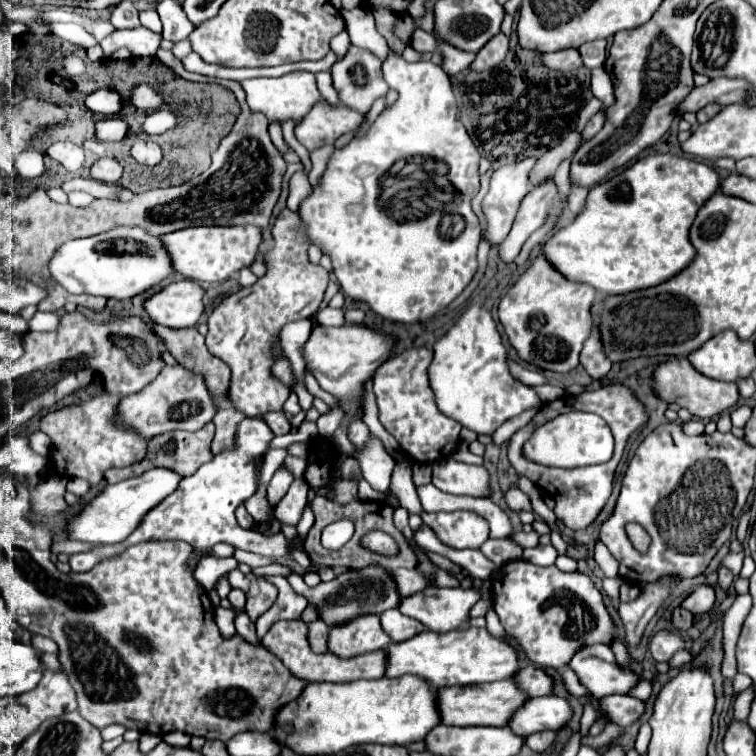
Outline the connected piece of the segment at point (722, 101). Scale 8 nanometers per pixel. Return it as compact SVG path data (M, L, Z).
M711 79L703 87L695 87L689 97L679 105L677 111L699 111L707 103L719 103L719 105L731 105L731 103L743 103L747 99L747 83L743 79Z

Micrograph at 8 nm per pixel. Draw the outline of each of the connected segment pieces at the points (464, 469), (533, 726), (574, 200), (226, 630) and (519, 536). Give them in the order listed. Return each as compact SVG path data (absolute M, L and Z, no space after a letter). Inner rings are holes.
M451 457L433 463L433 485L443 493L453 495L475 495L489 497L489 473L485 467L475 467L467 463L459 463Z
M557 695L549 697L533 697L527 699L525 705L513 715L509 727L517 735L531 735L535 731L561 731L573 717L571 705Z
M571 189L573 193L571 193L571 197L569 197L569 203L567 203L567 207L569 207L569 211L573 213L573 215L579 215L579 211L583 209L583 205L585 205L585 199L587 199L587 189Z
M221 606L215 607L215 621L220 630L221 635L224 638L229 638L236 633L234 627L234 617L239 611L244 612L245 609L225 609Z
M535 531L530 533L515 533L513 539L515 539L515 543L517 543L521 549L527 549L527 547L537 547L539 535L537 535Z

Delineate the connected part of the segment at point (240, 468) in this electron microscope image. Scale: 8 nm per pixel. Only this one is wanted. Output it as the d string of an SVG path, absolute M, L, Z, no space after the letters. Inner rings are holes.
M245 417L235 433L235 445L227 451L221 451L217 455L213 455L213 459L209 463L205 463L203 467L199 467L199 471L191 477L185 477L179 485L179 489L169 495L163 503L159 503L155 509L151 509L145 519L141 521L141 525L123 541L117 545L107 545L107 547L99 547L93 549L89 553L73 553L69 555L69 567L71 571L89 571L93 565L97 565L103 559L115 557L121 551L125 551L131 545L137 545L141 541L161 541L161 539L181 539L187 541L193 547L193 557L191 557L191 569L197 567L197 563L201 561L203 553L213 547L219 541L225 541L233 547L245 549L245 551L253 551L265 557L283 557L287 550L292 550L295 561L303 568L310 565L310 559L304 548L305 539L297 536L295 540L288 541L282 532L266 536L254 530L243 529L239 527L239 523L235 521L235 509L237 505L243 505L255 491L257 491L257 469L259 469L259 461L263 461L265 453L269 451L271 439L275 437L275 433L271 431L271 427L259 419L259 417Z

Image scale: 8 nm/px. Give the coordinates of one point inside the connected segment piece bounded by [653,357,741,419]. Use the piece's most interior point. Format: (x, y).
(677, 381)

